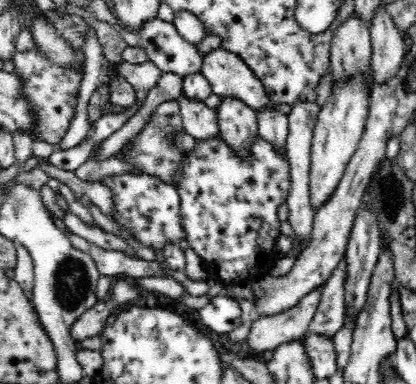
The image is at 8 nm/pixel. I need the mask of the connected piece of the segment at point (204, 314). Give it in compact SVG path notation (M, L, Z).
M220 294L199 310L202 324L215 333L228 334L241 324L242 310L239 302Z

